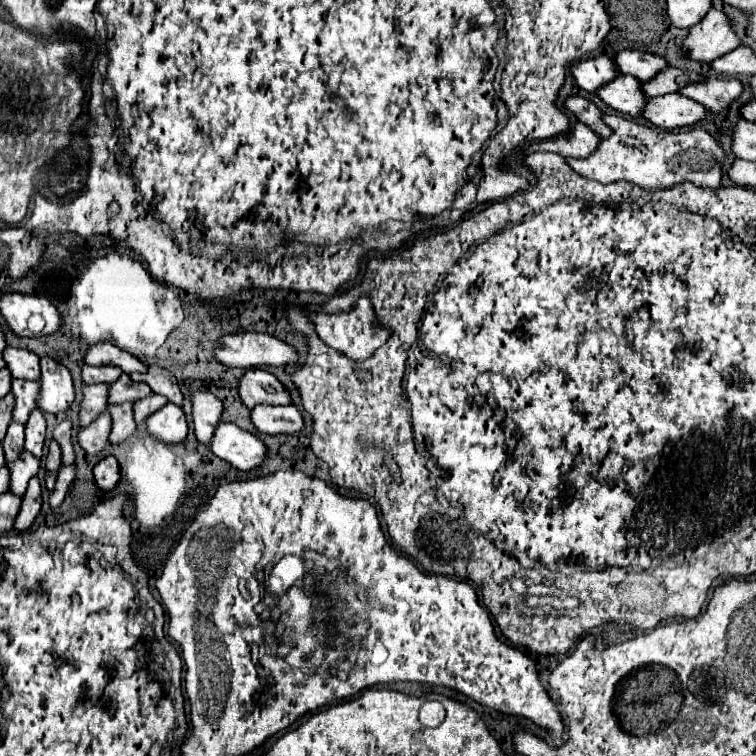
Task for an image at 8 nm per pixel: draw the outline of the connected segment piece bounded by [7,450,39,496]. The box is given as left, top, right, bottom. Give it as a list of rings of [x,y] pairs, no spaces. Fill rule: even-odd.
[[[25,450],[25,452],[21,452],[19,460],[7,462],[7,466],[11,468],[11,488],[9,488],[9,492],[15,492],[17,496],[23,496],[29,480],[33,476],[37,476],[37,472],[39,472],[39,460],[35,456],[31,456],[31,452]]]

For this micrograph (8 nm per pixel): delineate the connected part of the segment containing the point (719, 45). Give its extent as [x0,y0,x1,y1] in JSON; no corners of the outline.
[683,8,743,62]

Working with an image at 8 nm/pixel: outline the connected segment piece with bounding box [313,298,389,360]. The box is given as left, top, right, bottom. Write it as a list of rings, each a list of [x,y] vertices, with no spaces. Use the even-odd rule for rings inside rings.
[[[367,298],[357,300],[353,310],[347,314],[315,314],[313,316],[315,330],[323,338],[323,342],[327,342],[331,348],[343,352],[351,360],[363,360],[367,356],[371,356],[379,346],[383,346],[387,342],[389,332],[381,330],[381,328],[373,328],[375,320],[377,320],[377,316],[375,316],[371,302]]]

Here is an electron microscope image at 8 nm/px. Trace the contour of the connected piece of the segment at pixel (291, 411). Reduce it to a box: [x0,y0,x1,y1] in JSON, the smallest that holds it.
[251,406,305,434]

